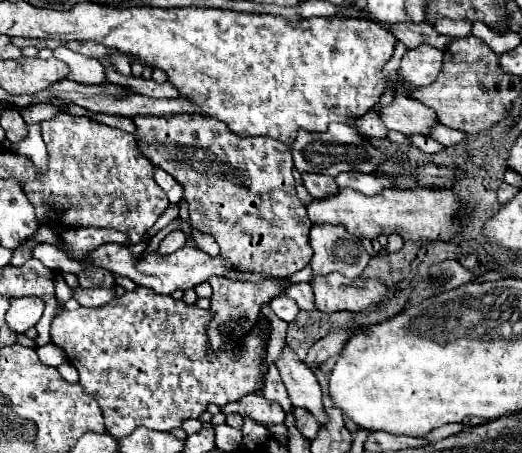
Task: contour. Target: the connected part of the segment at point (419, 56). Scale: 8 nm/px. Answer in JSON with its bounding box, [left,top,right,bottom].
[399,45,443,87]

